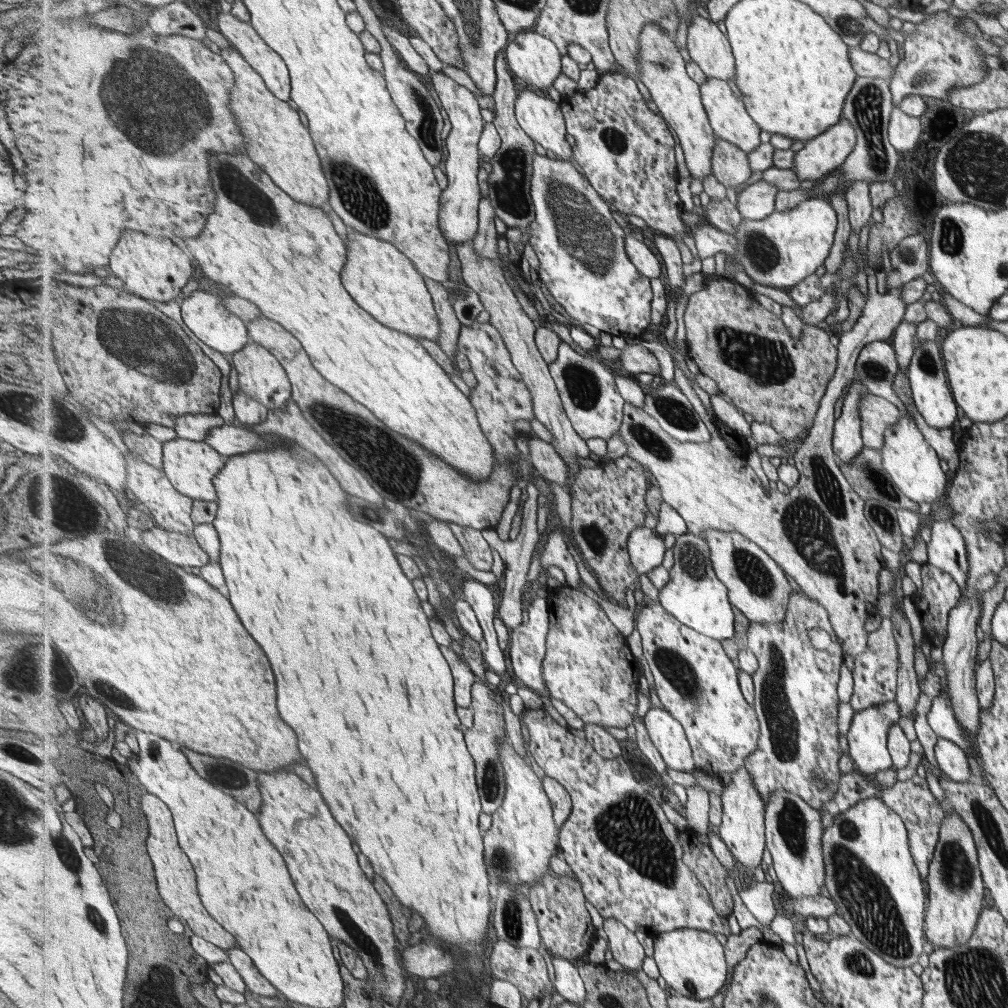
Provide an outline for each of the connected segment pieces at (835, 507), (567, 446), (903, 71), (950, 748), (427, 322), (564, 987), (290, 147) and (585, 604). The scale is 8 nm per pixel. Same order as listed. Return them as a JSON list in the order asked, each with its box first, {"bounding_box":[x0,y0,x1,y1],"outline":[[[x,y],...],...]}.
[{"bounding_box":[619,266,906,658],"outline":[[[864,266],[863,269],[869,286],[867,302],[855,327],[843,333],[836,342],[839,348],[836,377],[829,383],[810,435],[793,454],[793,462],[798,467],[800,478],[799,483],[790,488],[789,493],[783,494],[777,489],[765,490],[765,486],[761,484],[759,476],[749,466],[749,462],[739,455],[734,455],[727,441],[719,433],[709,442],[681,442],[671,436],[656,418],[641,407],[627,402],[623,411],[624,425],[619,432],[628,444],[627,455],[636,458],[639,464],[643,464],[652,481],[661,487],[664,502],[679,511],[687,521],[691,533],[703,535],[706,530],[740,532],[756,542],[781,565],[798,589],[813,600],[820,601],[821,606],[828,611],[836,636],[842,640],[844,652],[853,658],[870,648],[870,632],[867,632],[865,626],[869,617],[877,614],[877,604],[880,601],[879,574],[884,569],[885,558],[881,554],[880,538],[865,512],[866,500],[849,483],[836,461],[833,439],[838,418],[835,406],[839,398],[845,394],[845,388],[857,379],[855,366],[861,350],[873,342],[884,341],[891,334],[895,334],[902,322],[906,307],[900,295],[901,289],[890,288],[884,295],[879,294],[877,271],[868,266]]]},{"bounding_box":[456,241,593,494],"outline":[[[473,241],[459,243],[456,250],[461,262],[463,280],[471,289],[481,295],[486,311],[490,314],[489,322],[493,323],[493,326],[501,331],[505,346],[508,346],[513,366],[520,375],[523,375],[529,392],[533,394],[536,419],[551,432],[553,436],[551,444],[558,450],[558,453],[569,466],[569,483],[566,484],[564,489],[572,494],[572,484],[582,469],[577,458],[593,458],[593,452],[589,448],[588,442],[577,432],[572,420],[565,411],[556,381],[553,380],[549,368],[550,364],[545,362],[536,344],[538,328],[535,326],[535,322],[527,316],[527,312],[523,310],[521,302],[517,300],[517,296],[513,292],[513,288],[509,286],[500,260],[482,257],[476,251]]]},{"bounding_box":[889,11,987,107],"outline":[[[936,11],[929,14],[924,21],[915,24],[913,33],[898,38],[902,42],[903,59],[899,60],[889,80],[894,107],[908,94],[945,101],[948,90],[971,86],[984,77],[987,66],[982,61],[983,52],[965,33],[956,29],[955,25],[960,19],[961,17],[949,16],[947,11]]]},{"bounding_box":[934,737,975,782],"outline":[[[937,737],[934,755],[937,766],[951,781],[967,782],[971,781],[975,775],[972,774],[966,754],[949,740]]]},{"bounding_box":[344,230,441,344],"outline":[[[347,230],[348,264],[345,265],[344,285],[353,298],[385,326],[401,331],[415,339],[427,339],[438,344],[441,337],[441,323],[436,302],[428,289],[424,275],[416,269],[414,262],[401,252],[392,242],[387,242],[357,230]]]},{"bounding_box":[551,956,588,1006],"outline":[[[551,956],[555,972],[555,988],[567,1001],[584,1006],[588,998],[587,987],[575,961]]]},{"bounding_box":[221,46,332,209],"outline":[[[233,46],[221,49],[222,57],[236,72],[236,86],[230,94],[230,105],[242,128],[249,156],[297,202],[326,209],[330,207],[332,188],[324,174],[324,164],[309,132],[309,125],[303,124],[301,114],[285,102],[263,82],[261,75]]]},{"bounding_box":[543,583,642,726],"outline":[[[562,583],[559,588],[548,589],[548,593],[550,629],[543,666],[550,696],[565,702],[586,724],[633,726],[642,673],[626,636],[613,624],[601,603],[581,589]]]}]

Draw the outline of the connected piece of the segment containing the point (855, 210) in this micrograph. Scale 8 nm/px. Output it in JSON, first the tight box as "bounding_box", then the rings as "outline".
{"bounding_box":[845,181,873,232],"outline":[[[855,181],[848,186],[845,192],[849,203],[849,218],[854,232],[859,232],[873,216],[871,185],[870,182]]]}

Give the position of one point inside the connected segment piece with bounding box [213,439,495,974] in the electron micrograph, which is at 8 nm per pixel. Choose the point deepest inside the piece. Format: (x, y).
(361, 678)

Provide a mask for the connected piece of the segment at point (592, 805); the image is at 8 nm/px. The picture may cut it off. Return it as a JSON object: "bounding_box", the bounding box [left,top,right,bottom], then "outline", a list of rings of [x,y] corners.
{"bounding_box":[519,708,731,936],"outline":[[[525,708],[519,716],[528,729],[527,751],[545,776],[556,778],[572,794],[573,811],[560,833],[560,857],[583,883],[586,899],[600,916],[616,918],[633,932],[673,932],[678,928],[693,928],[731,936],[730,920],[716,909],[707,888],[683,859],[685,852],[679,842],[679,830],[667,820],[661,804],[641,788],[629,762],[622,757],[601,756],[591,740],[571,734],[542,708]]]}

